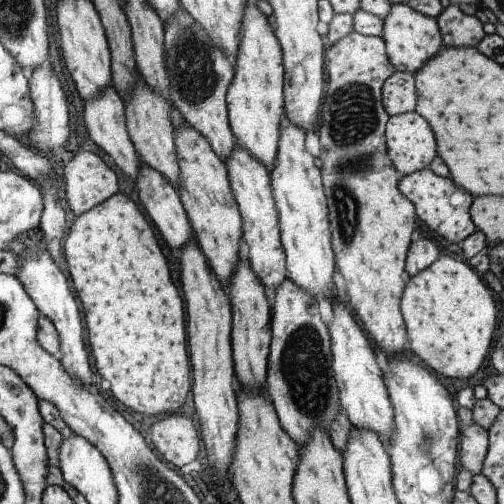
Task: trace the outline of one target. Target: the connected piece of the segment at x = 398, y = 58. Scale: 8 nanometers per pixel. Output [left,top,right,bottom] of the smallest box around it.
[383,3,443,73]

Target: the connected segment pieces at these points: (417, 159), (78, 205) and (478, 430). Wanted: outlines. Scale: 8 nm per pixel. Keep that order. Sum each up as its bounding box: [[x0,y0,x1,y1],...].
[[385,111,437,174],[64,150,118,216],[458,422,489,475]]

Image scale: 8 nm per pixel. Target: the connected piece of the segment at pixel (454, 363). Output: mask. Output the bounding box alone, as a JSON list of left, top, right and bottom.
[400,254,496,378]

